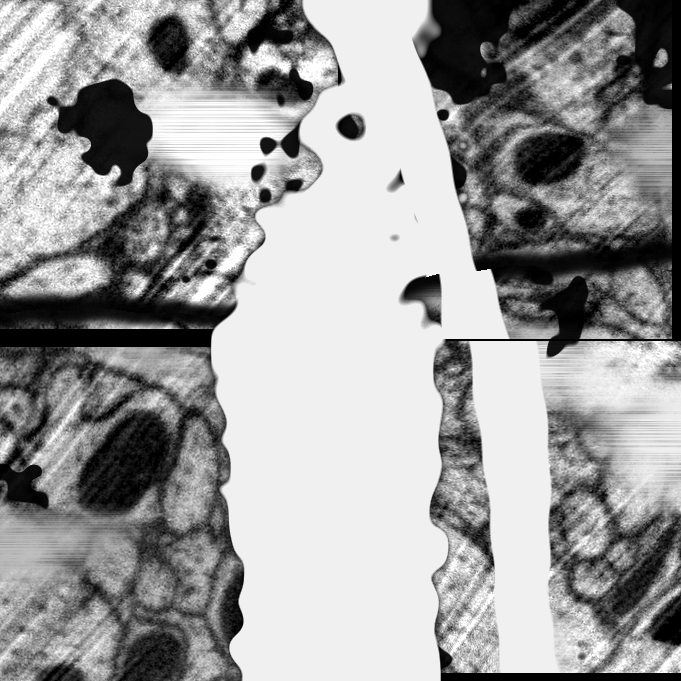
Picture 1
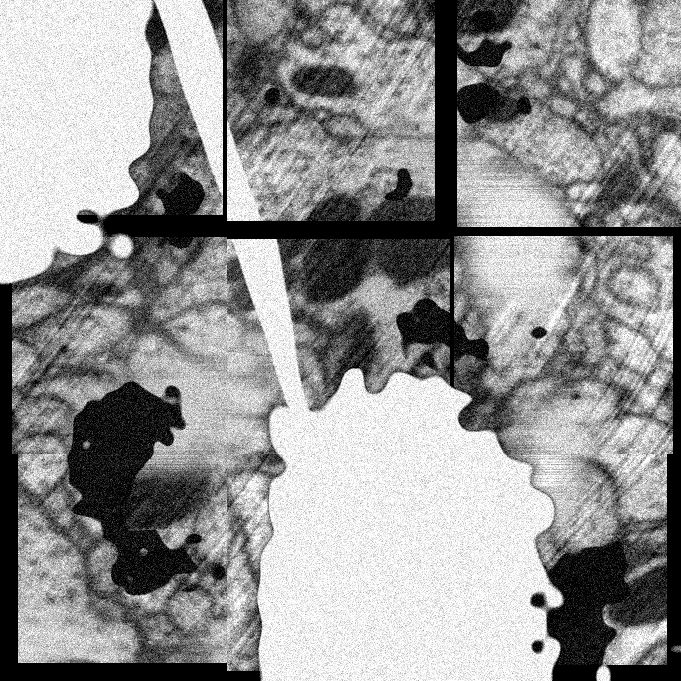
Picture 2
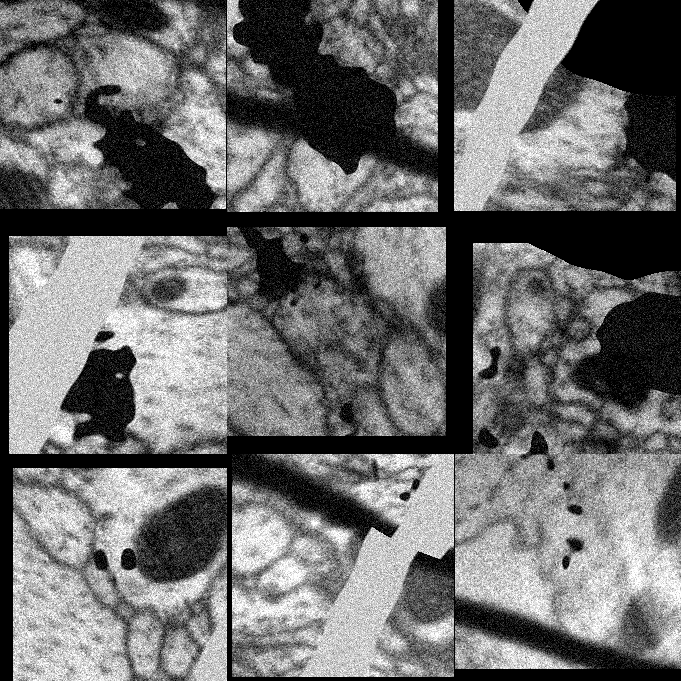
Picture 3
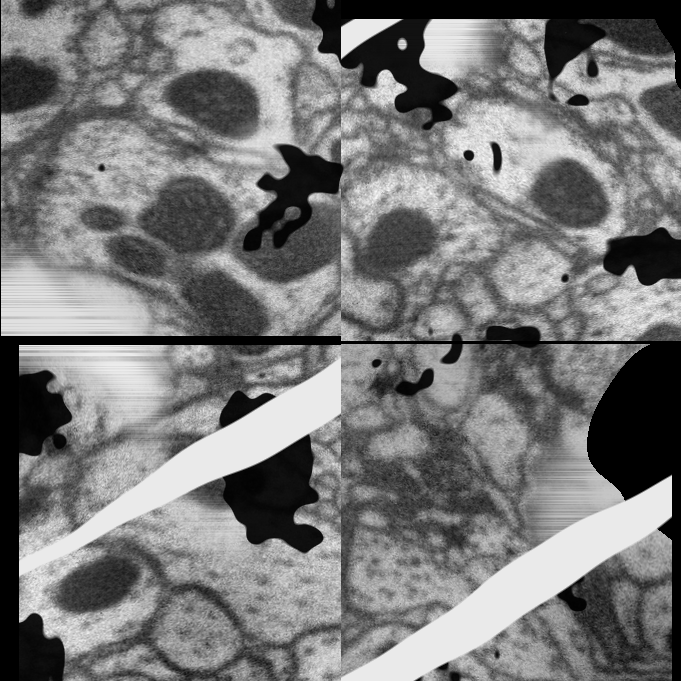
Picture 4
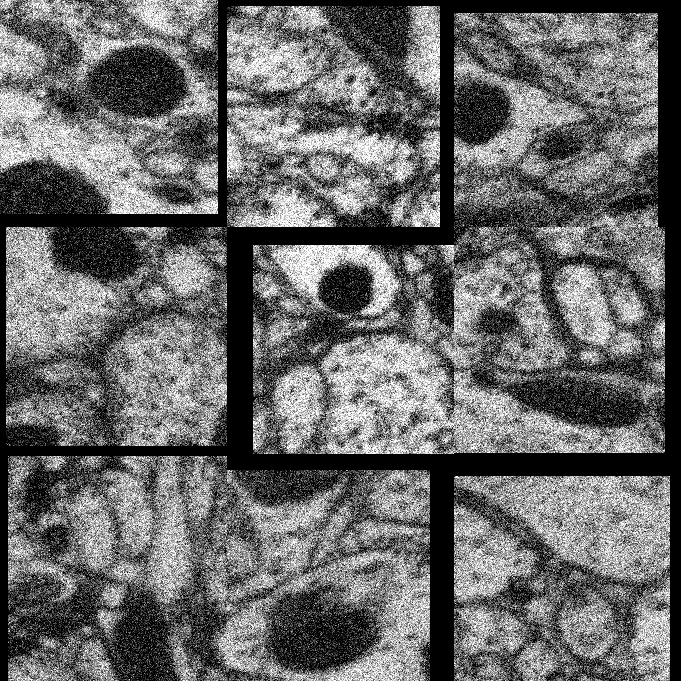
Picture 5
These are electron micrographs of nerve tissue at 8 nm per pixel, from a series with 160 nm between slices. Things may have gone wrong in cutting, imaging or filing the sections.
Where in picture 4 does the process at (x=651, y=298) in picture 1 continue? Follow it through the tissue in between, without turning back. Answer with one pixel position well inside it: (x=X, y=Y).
(x=523, y=58)

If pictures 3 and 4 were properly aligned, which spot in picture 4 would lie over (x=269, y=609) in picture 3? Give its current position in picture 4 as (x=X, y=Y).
(x=182, y=376)

